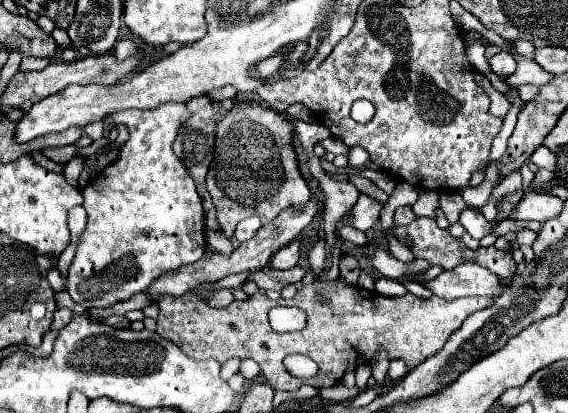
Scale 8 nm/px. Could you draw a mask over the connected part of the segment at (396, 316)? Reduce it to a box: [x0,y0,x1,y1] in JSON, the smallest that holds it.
[158,277,492,391]

